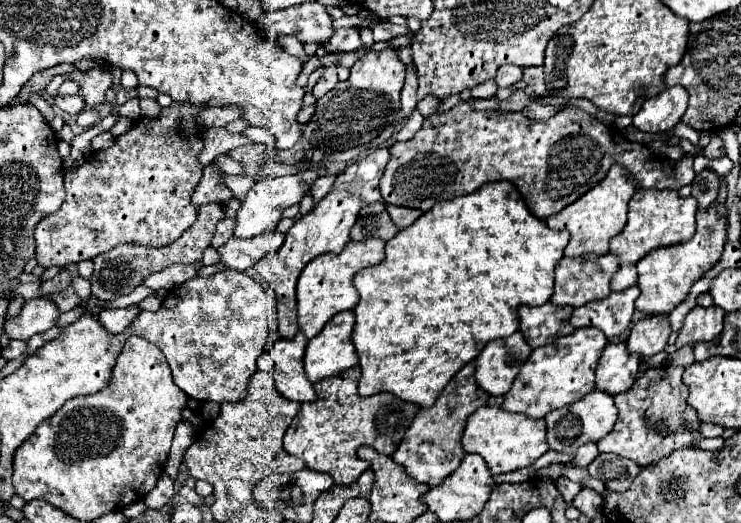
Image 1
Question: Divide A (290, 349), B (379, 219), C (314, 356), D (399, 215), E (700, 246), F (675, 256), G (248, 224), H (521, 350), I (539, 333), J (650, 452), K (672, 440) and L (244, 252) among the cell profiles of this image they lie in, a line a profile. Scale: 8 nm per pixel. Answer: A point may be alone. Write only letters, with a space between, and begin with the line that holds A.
A
B
C
D
E F
G
H
I
J K
L

